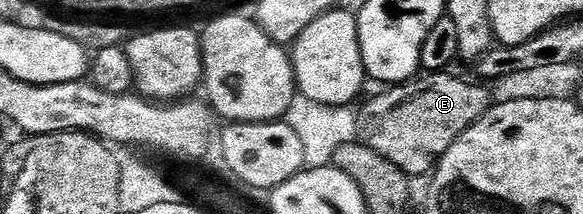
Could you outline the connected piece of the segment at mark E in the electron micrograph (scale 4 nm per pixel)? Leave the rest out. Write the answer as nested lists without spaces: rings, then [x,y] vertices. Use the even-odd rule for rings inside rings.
[[[428,73],[409,82],[389,86],[381,95],[376,95],[360,111],[360,139],[363,144],[376,153],[380,153],[387,161],[393,162],[409,177],[427,176],[440,162],[441,157],[458,141],[460,135],[470,129],[493,106],[493,92],[479,82],[467,83],[451,73]]]

